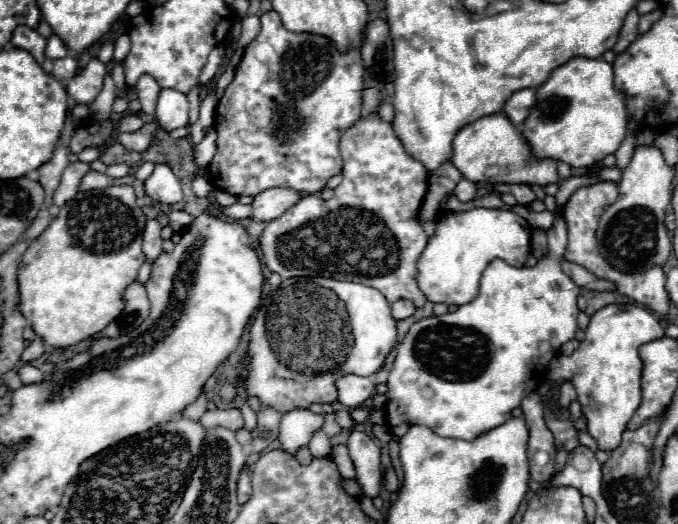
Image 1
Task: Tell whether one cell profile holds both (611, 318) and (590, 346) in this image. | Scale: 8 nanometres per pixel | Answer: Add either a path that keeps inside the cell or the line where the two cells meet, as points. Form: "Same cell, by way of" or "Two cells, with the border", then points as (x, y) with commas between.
Same cell, by way of (610, 339)

